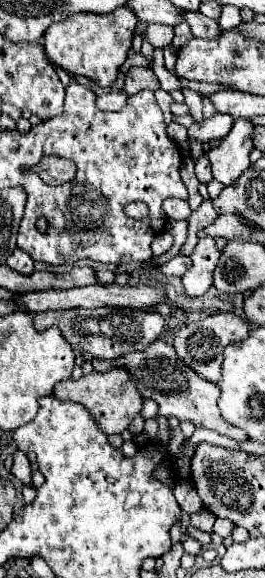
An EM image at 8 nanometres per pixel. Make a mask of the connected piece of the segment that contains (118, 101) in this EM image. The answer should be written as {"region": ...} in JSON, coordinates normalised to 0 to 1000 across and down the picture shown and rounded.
{"region":[[[430,154],[430,157],[392,161],[385,168],[370,168],[362,185],[377,192],[445,192],[445,189],[460,189],[475,182],[475,171],[483,168],[475,168],[475,161],[460,154]]]}

